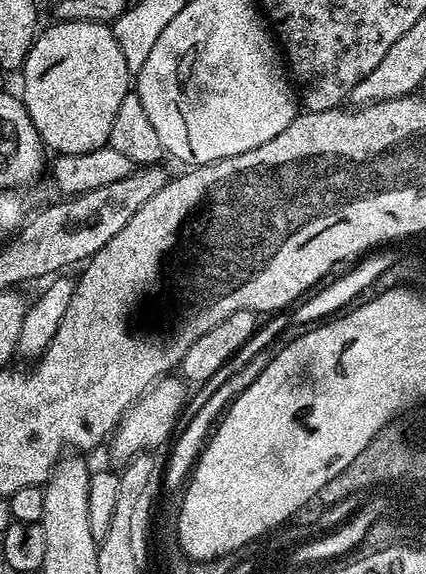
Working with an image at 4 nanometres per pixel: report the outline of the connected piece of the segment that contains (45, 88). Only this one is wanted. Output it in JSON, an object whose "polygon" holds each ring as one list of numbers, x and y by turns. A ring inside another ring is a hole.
{"polygon":[[61,20,45,28,36,35,21,69,21,99,37,134,60,156,108,147,113,118,133,84,117,38,108,25,97,22]]}

